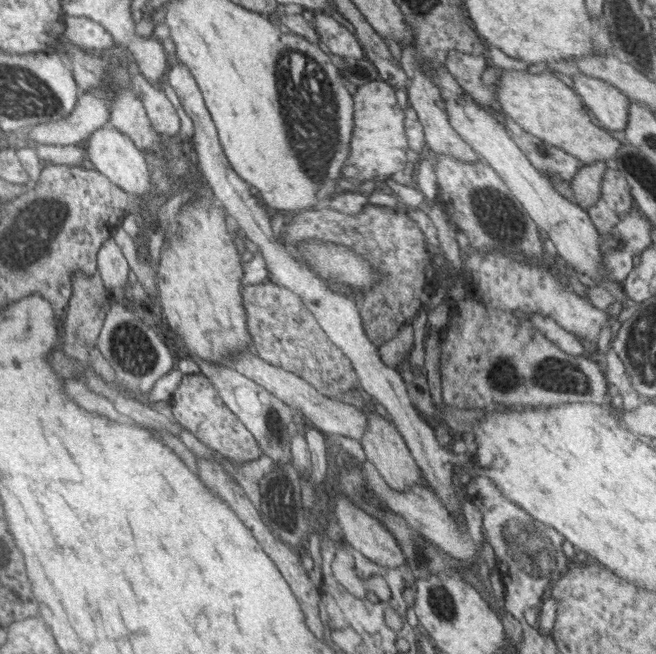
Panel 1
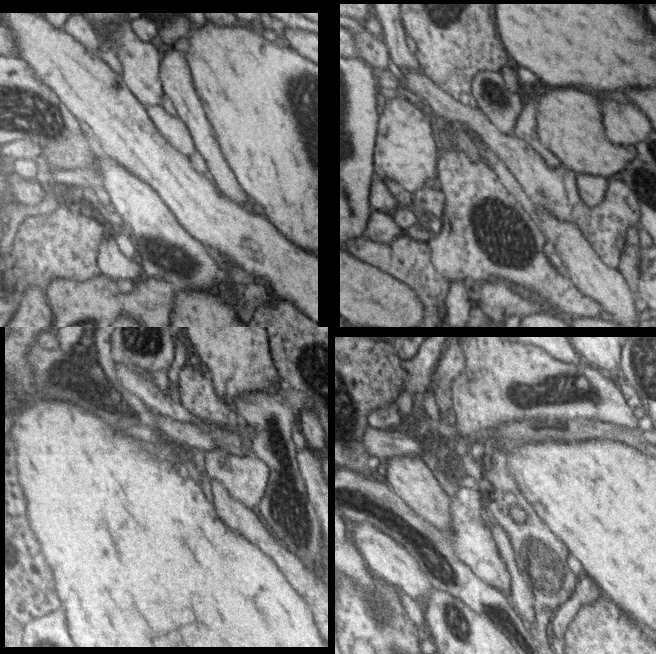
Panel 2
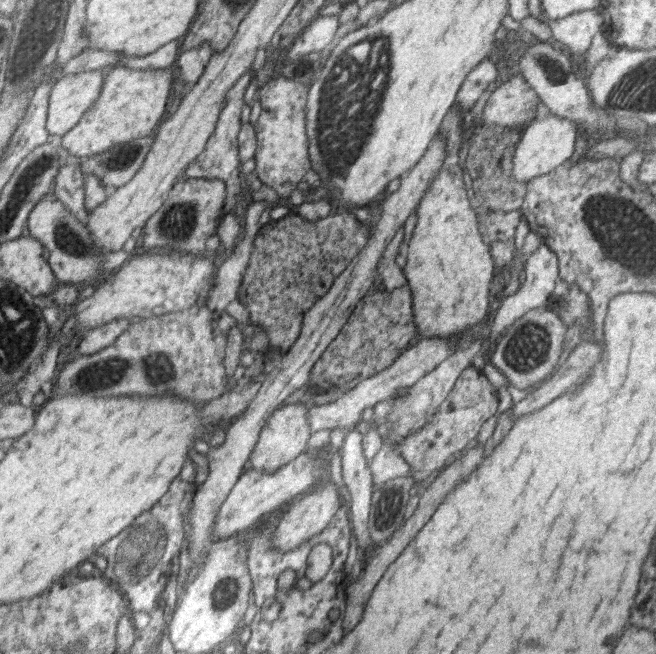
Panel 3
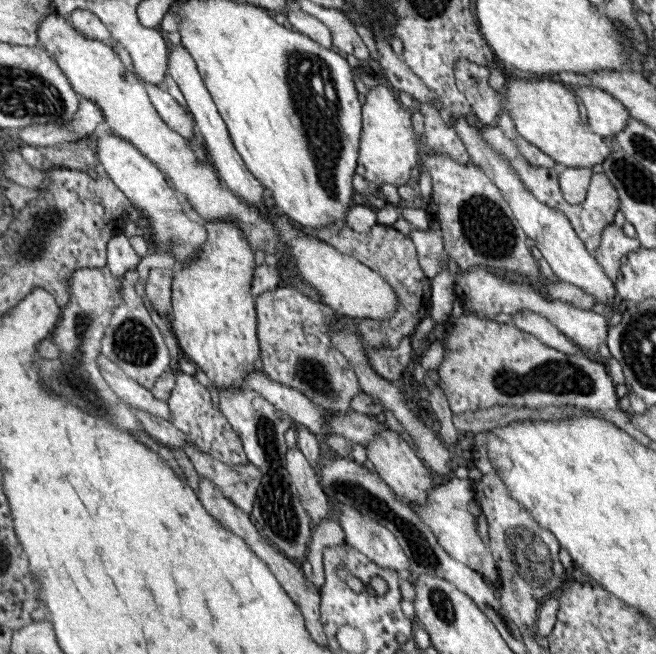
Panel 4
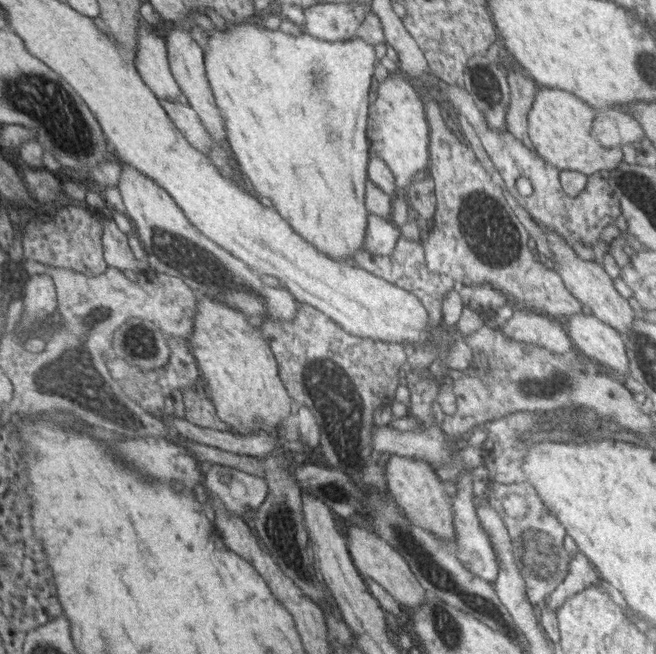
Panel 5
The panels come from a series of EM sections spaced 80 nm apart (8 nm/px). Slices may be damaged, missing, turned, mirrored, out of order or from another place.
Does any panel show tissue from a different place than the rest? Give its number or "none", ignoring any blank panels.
none

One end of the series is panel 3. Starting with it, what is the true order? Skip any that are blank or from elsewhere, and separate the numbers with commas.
3, 1, 4, 2, 5

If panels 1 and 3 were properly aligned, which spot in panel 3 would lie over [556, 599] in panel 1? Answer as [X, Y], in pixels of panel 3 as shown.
[109, 610]

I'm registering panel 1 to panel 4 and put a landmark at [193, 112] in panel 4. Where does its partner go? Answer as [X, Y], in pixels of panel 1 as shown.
[191, 119]

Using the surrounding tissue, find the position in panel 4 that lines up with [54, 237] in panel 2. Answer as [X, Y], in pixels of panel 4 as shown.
[64, 225]

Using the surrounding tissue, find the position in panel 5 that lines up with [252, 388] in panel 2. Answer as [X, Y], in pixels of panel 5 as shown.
[255, 401]

